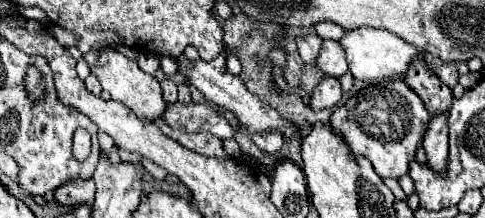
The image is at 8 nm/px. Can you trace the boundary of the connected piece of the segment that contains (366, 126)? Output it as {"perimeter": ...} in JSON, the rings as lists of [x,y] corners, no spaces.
{"perimeter":[[[402,79],[370,85],[358,91],[330,117],[330,127],[346,141],[350,153],[370,159],[374,171],[382,179],[398,179],[408,173],[408,165],[414,161],[416,149],[422,145],[428,123],[430,113],[422,99]]]}

